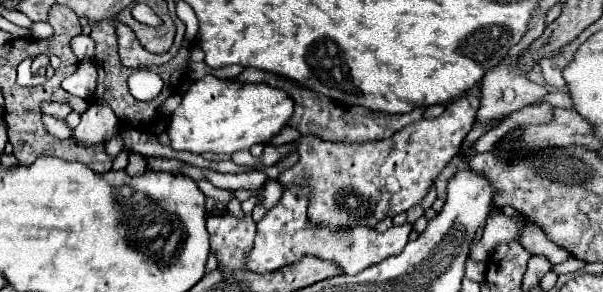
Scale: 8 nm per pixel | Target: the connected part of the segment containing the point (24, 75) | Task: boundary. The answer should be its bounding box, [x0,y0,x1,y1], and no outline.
[18,60,46,86]

